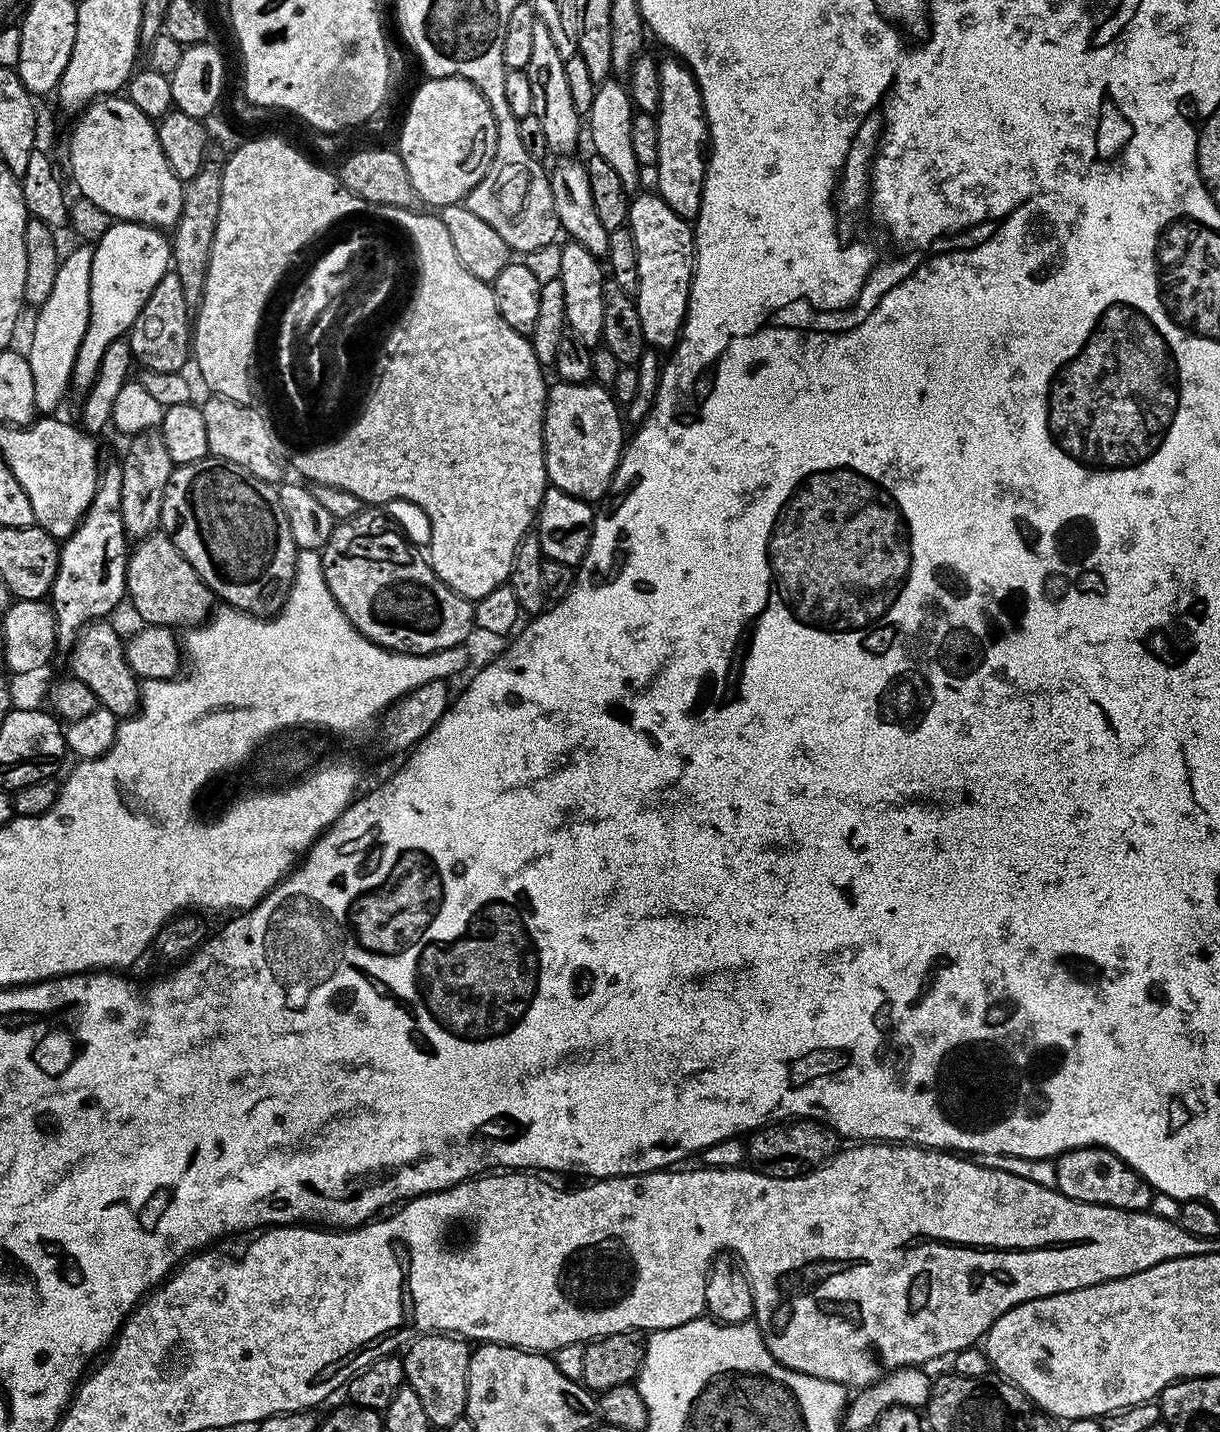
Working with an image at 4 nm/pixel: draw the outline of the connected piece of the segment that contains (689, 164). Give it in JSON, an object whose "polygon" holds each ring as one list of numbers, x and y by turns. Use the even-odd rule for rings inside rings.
{"polygon":[[676,58,659,61,660,105,655,112,658,126,658,162,655,191,683,220,692,222,700,213,704,175,708,169,710,137,708,116,704,113,704,103,696,75,687,64]]}

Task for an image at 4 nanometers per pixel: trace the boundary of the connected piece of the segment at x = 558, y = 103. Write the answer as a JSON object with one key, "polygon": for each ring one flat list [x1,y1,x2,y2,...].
{"polygon":[[537,19,532,24,530,34,530,62,526,69,530,78,530,91,534,97,533,113,542,118,542,131,546,133,549,149,556,154,568,154,582,136,582,113,574,110,574,102,570,99,570,86,566,83,566,66,562,54,558,54,558,46,550,39,550,30]]}

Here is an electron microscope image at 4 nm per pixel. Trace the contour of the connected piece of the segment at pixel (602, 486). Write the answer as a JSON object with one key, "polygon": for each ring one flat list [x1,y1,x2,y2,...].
{"polygon":[[595,382,553,383,544,399,544,457,549,485,579,500,603,501,626,447,624,428,621,405,607,387]]}

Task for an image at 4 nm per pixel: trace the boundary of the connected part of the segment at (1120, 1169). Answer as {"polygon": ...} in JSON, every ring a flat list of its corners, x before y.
{"polygon":[[1072,1148,1055,1157,1056,1181,1054,1187,1066,1198,1094,1206,1110,1206,1118,1210,1147,1212,1153,1207,1154,1190,1118,1154,1105,1148]]}

